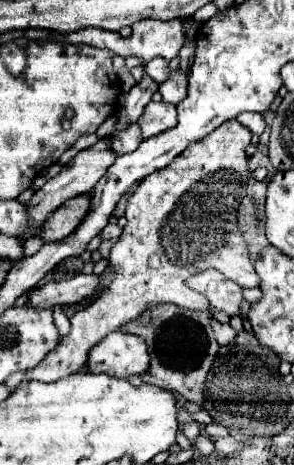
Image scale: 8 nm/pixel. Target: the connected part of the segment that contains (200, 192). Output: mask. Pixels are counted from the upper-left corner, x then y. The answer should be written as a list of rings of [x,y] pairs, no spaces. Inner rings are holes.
[[[229,120],[199,142],[193,142],[193,146],[187,146],[183,154],[179,154],[169,166],[149,174],[145,180],[139,182],[139,186],[127,200],[127,226],[123,228],[119,242],[109,252],[109,264],[113,270],[111,284],[103,288],[87,308],[71,316],[71,332],[41,360],[39,366],[25,372],[27,380],[55,382],[65,376],[85,372],[89,350],[107,334],[119,330],[125,322],[139,318],[151,304],[171,302],[181,308],[209,310],[207,298],[185,286],[185,280],[197,272],[215,268],[243,288],[259,286],[261,280],[253,268],[253,260],[249,258],[247,244],[243,242],[241,232],[237,230],[237,208],[241,204],[241,198],[245,196],[249,178],[249,158],[245,154],[245,148],[251,144],[251,136],[253,134],[243,124],[239,124],[237,120]]]

